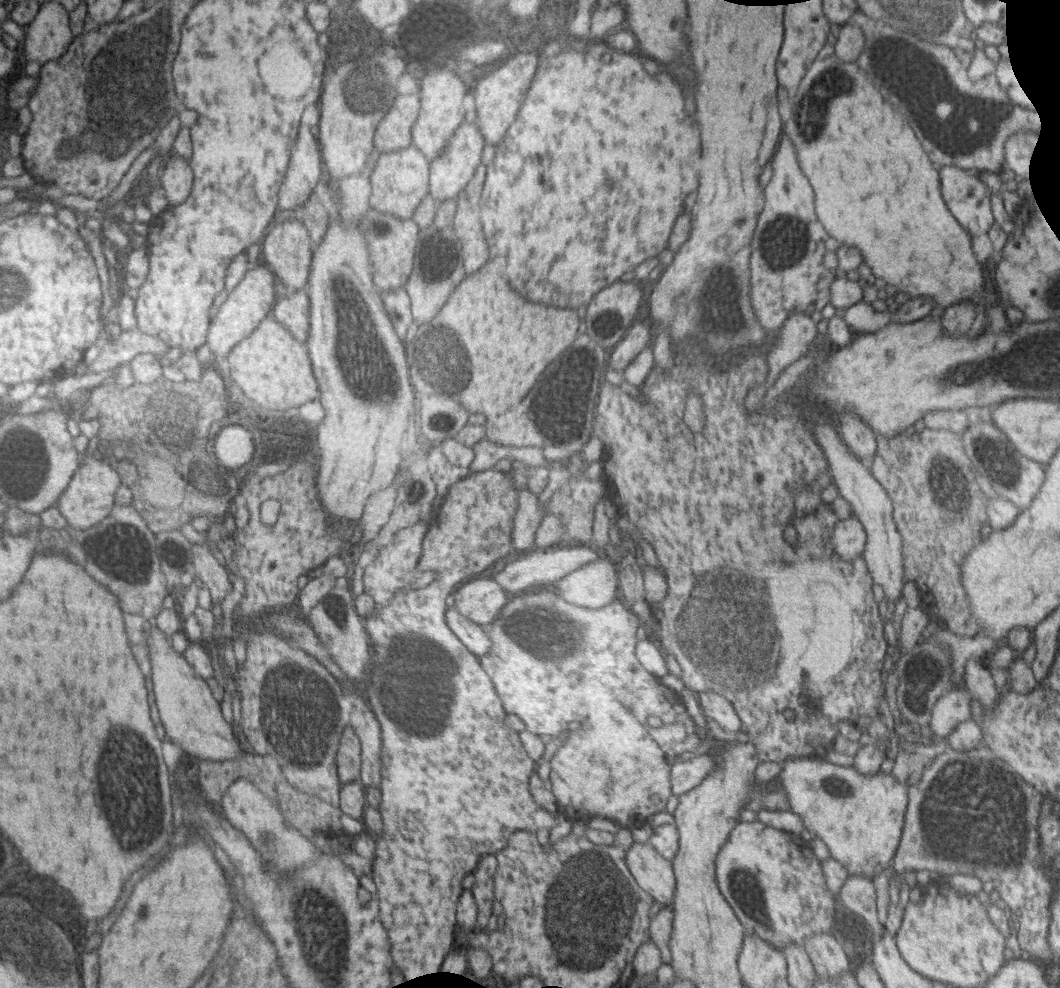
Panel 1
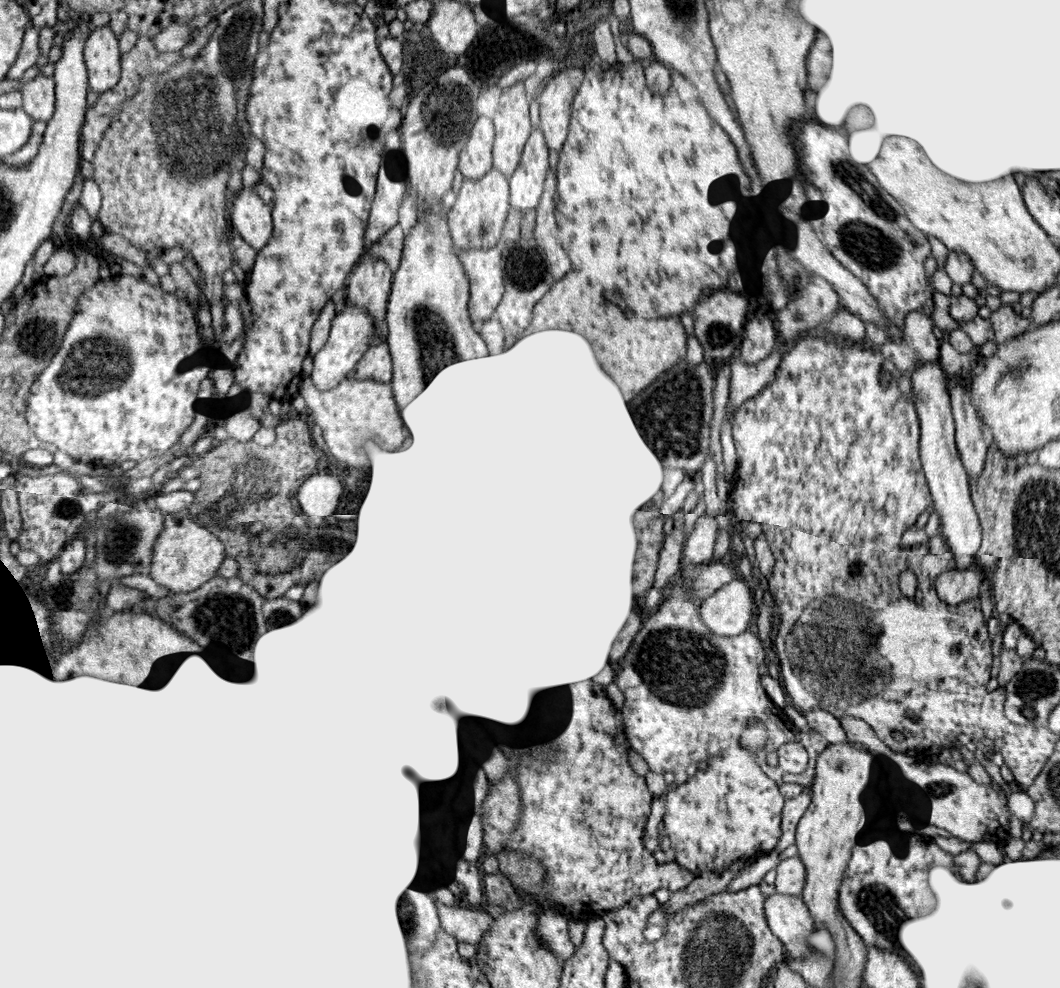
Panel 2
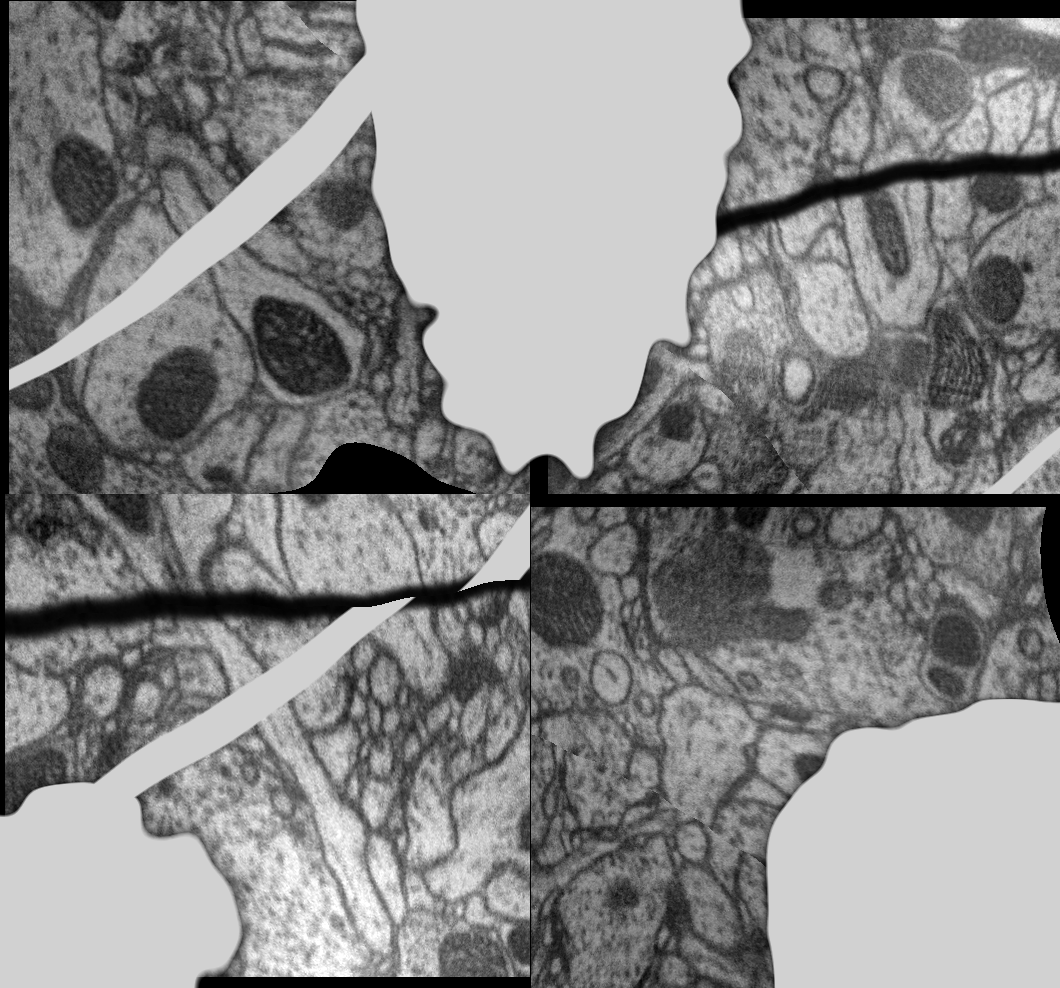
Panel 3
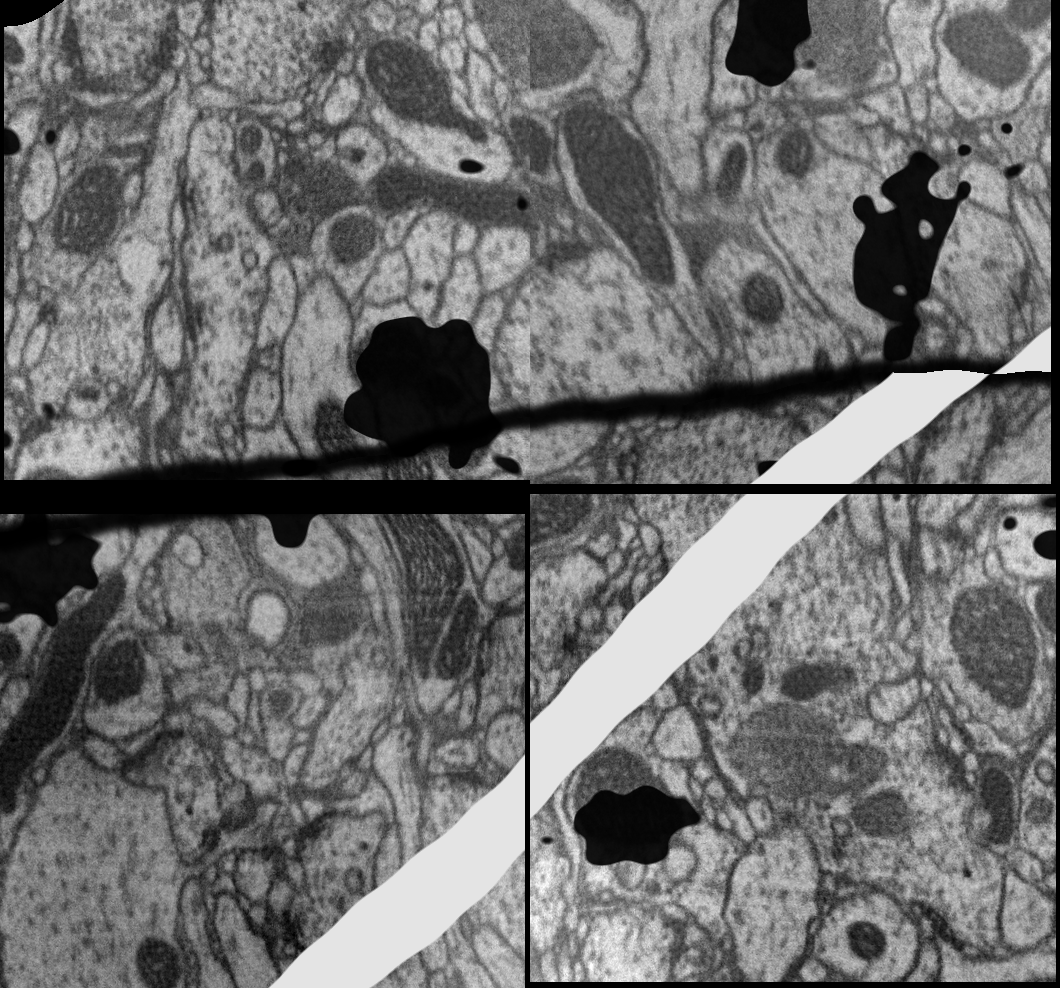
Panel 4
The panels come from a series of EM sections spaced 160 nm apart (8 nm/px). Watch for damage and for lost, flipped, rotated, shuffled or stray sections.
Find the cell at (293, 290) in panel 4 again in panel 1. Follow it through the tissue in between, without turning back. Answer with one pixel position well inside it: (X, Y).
(306, 168)

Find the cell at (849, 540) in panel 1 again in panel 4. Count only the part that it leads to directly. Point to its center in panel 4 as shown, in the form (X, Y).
(890, 703)

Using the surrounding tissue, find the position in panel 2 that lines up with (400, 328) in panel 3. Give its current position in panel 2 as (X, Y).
(483, 896)

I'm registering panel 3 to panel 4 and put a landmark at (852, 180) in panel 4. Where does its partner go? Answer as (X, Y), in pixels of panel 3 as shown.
(382, 507)

